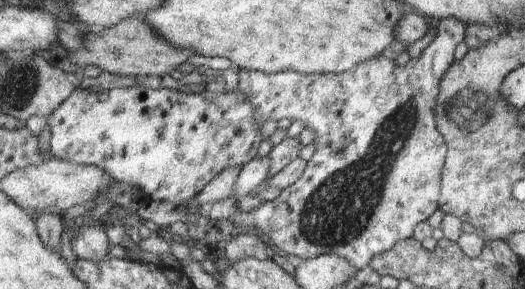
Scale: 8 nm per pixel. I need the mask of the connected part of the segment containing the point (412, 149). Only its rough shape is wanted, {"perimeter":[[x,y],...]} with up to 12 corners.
{"perimeter":[[440,19],[402,66],[238,71],[255,119],[314,131],[300,177],[234,218],[354,272],[437,208]]}

